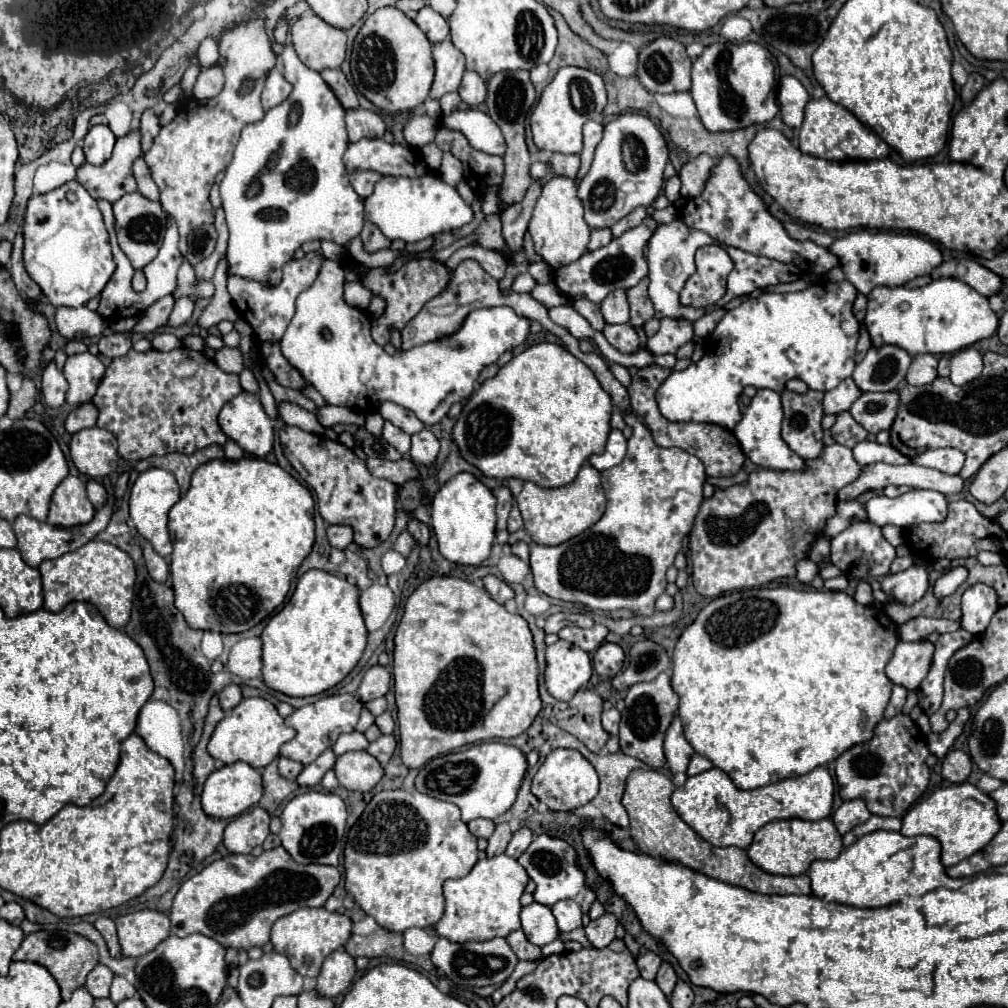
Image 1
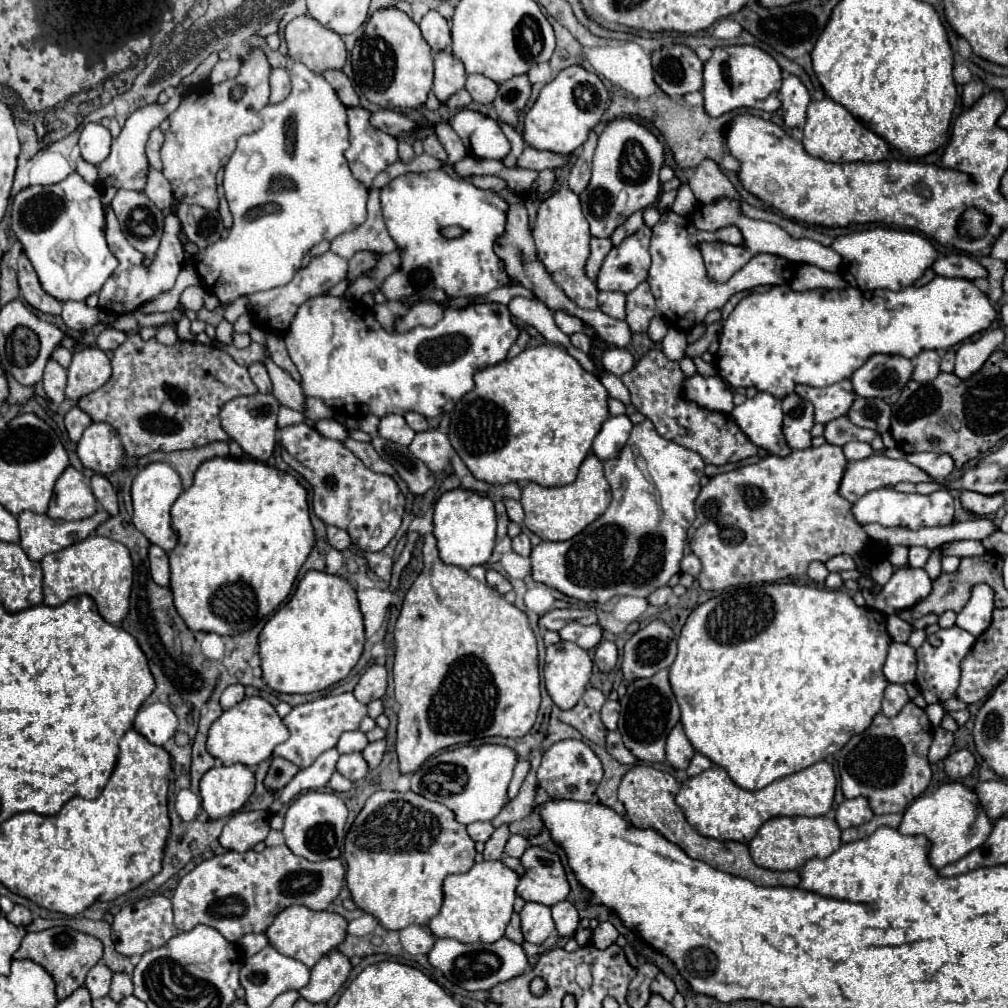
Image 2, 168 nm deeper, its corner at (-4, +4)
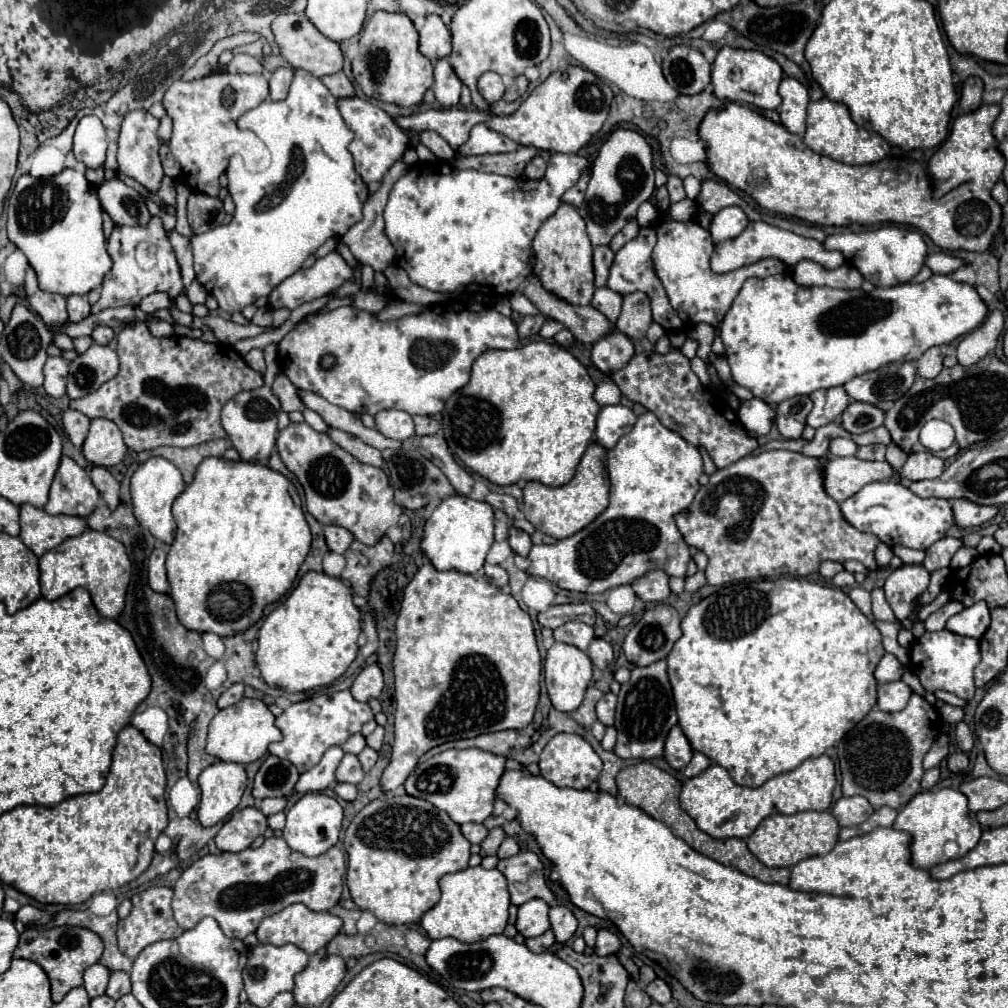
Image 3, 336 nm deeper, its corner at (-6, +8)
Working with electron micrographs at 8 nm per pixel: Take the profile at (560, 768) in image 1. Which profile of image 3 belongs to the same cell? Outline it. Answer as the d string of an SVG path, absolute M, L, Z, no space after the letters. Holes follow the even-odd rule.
M556 734L546 744L546 748L542 750L538 766L540 766L540 774L548 782L552 782L554 786L586 790L586 788L590 788L592 782L598 780L600 770L602 770L602 760L582 736L578 736L578 734Z

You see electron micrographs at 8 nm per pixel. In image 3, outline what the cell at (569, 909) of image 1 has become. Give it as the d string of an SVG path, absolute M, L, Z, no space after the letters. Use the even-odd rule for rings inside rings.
M552 906L550 908L550 924L552 924L552 930L556 934L556 942L570 940L578 928L576 916L566 906Z

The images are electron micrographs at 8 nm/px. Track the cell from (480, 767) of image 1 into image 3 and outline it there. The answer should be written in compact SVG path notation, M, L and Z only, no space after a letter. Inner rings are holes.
M480 748L446 750L420 762L406 778L406 792L416 798L432 802L436 808L448 812L456 824L484 822L494 810L496 788L506 770L506 756L492 754Z

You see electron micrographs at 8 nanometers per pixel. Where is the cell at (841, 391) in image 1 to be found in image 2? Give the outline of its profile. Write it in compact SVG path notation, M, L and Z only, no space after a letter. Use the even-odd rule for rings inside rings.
M842 380L824 388L798 386L796 394L802 398L808 396L808 400L814 406L814 422L818 424L826 424L834 418L844 416L856 398L850 380Z

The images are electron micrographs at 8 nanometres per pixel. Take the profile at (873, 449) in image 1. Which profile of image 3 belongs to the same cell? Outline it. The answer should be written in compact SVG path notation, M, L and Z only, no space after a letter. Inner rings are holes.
M834 438L830 442L830 454L834 456L854 456L858 452L858 444L846 438Z

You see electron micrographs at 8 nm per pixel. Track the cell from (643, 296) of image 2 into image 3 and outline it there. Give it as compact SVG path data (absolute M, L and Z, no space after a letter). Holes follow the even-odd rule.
M632 292L624 296L622 312L616 320L616 328L632 340L640 340L646 336L648 326L652 324L650 300L644 292Z

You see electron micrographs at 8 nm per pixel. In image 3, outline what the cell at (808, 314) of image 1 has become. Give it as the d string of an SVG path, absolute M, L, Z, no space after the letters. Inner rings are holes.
M778 274L778 276L768 276L768 278L750 278L748 282L744 282L740 294L736 296L732 308L726 312L724 322L720 324L720 338L726 346L726 358L728 364L732 368L732 378L736 384L752 390L752 394L756 398L762 398L764 402L778 406L784 398L794 398L800 394L810 394L814 390L820 388L832 388L832 386L840 386L846 384L850 378L878 370L880 366L888 364L888 362L912 362L918 360L928 348L932 346L942 346L942 344L950 344L952 340L972 332L976 326L980 326L980 322L984 322L988 314L988 306L984 304L984 300L980 298L980 294L976 292L974 286L970 284L960 284L954 282L950 276L932 276L930 280L922 282L922 284L904 284L904 286L894 286L894 288L874 288L872 292L862 292L862 290L838 290L838 288L818 288L818 286L796 286L796 282L790 276Z

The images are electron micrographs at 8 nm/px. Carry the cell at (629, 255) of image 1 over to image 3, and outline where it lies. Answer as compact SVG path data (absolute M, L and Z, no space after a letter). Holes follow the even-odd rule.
M640 228L638 236L634 240L630 240L628 244L624 244L616 256L614 256L614 262L610 266L610 276L608 276L608 288L620 292L620 294L630 294L630 292L636 292L636 290L642 290L650 296L650 304L652 304L652 314L654 314L654 322L660 322L666 332L670 330L680 330L684 326L684 322L678 318L678 314L672 310L670 302L668 302L668 296L664 292L664 286L660 282L660 278L656 276L654 272L654 266L652 266L652 258L650 258L650 252L656 244L656 232L654 228Z

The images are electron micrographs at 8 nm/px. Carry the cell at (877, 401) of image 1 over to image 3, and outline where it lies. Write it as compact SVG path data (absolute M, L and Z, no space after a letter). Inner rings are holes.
M852 400L850 406L842 414L842 426L852 434L868 432L882 424L884 424L884 410L880 410L874 404L868 404L868 402Z

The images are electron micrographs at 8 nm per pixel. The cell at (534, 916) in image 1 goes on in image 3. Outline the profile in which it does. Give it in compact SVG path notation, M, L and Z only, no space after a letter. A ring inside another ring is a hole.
M540 898L528 900L518 908L518 920L516 920L516 930L524 938L534 938L550 930L550 920L548 920L548 904Z

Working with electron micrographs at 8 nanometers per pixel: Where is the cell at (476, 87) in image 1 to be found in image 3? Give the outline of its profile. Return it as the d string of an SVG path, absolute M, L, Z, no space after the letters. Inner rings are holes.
M484 72L480 78L478 78L478 92L492 104L492 102L498 102L504 94L504 84L502 84L502 78L496 74L496 72Z

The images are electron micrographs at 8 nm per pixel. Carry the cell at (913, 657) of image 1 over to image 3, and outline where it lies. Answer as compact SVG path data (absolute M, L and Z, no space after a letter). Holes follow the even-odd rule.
M884 654L874 676L880 684L884 682L894 682L894 680L900 680L904 674L904 666L898 662L898 658L894 654Z

